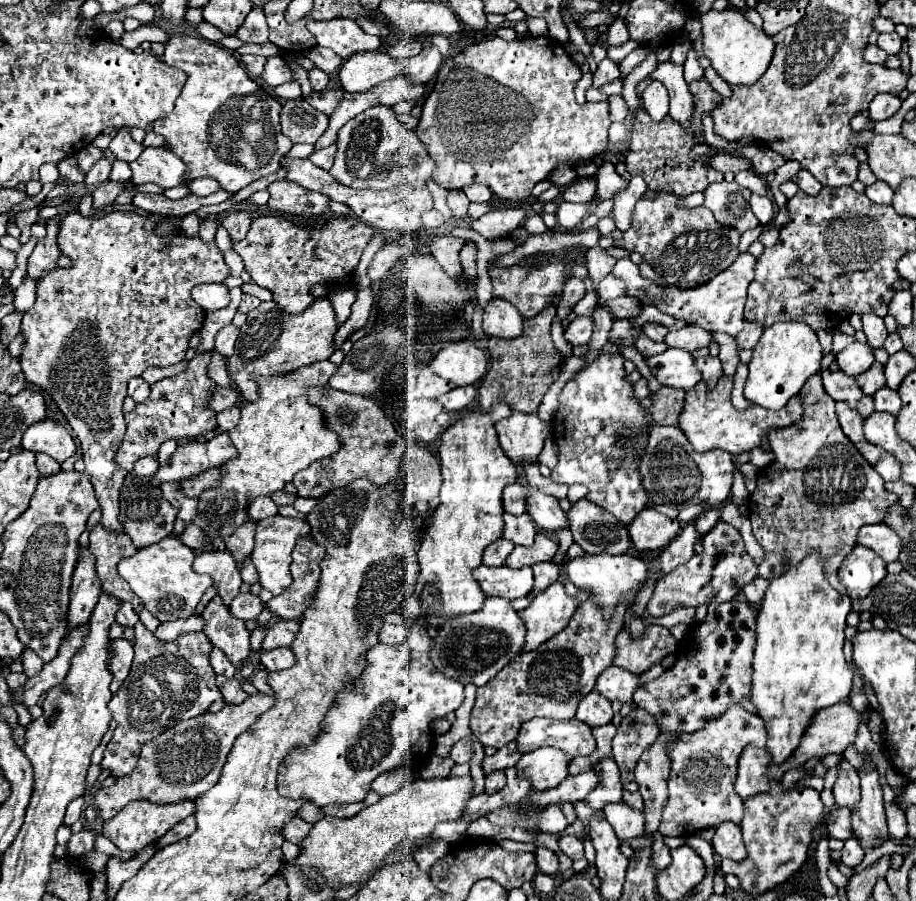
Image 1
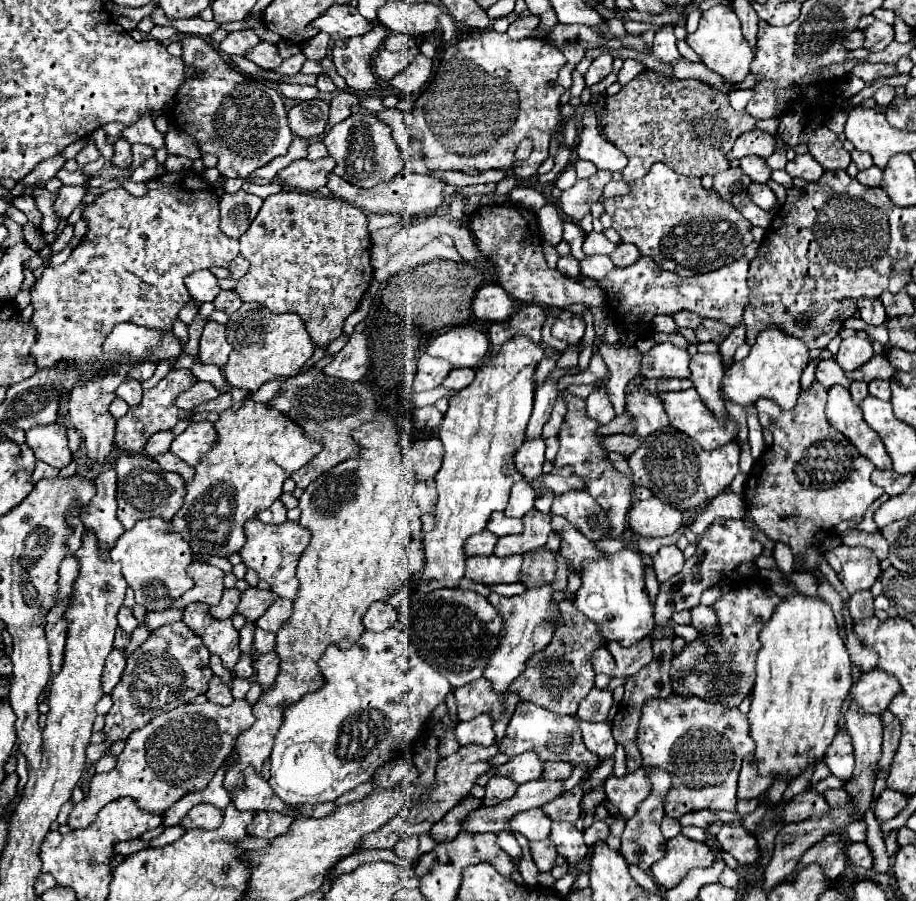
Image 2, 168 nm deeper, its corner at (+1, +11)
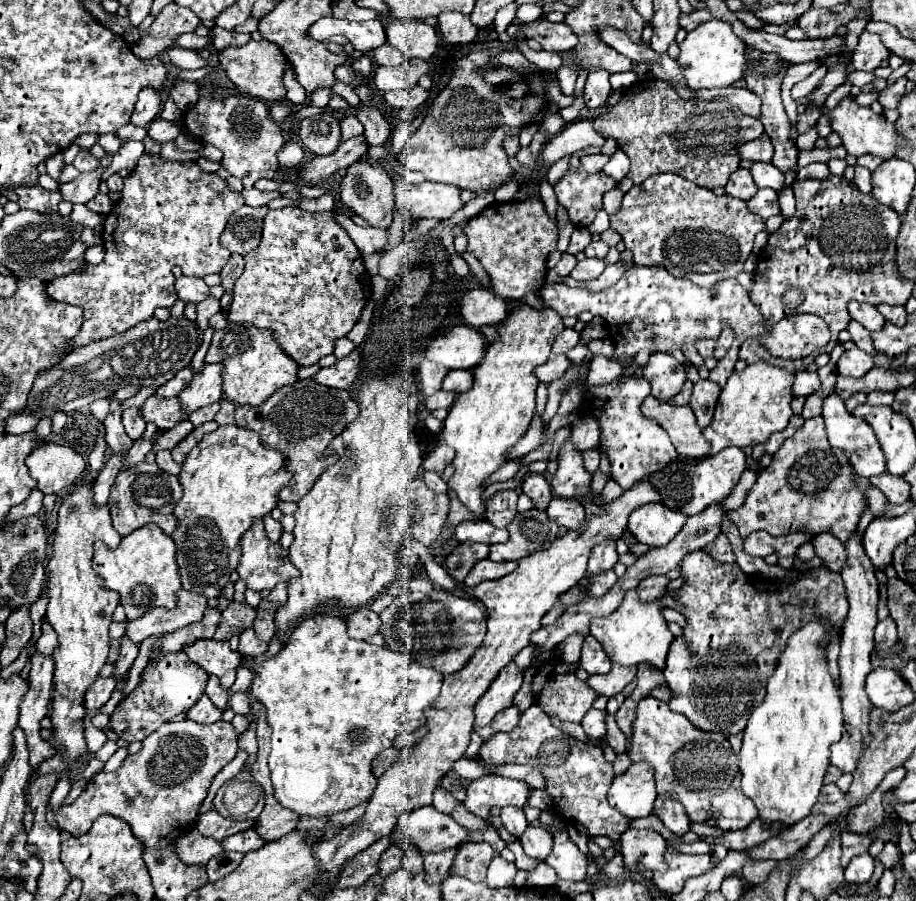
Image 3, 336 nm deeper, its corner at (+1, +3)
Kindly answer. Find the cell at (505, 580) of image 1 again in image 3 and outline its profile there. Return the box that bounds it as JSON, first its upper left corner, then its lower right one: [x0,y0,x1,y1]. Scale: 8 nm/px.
[465,558,517,588]

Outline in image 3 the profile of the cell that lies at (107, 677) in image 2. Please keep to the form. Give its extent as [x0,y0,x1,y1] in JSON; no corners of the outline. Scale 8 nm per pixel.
[85,676,117,708]

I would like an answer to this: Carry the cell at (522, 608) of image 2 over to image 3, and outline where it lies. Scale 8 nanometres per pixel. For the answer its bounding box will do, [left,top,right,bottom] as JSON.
[475,660,523,726]

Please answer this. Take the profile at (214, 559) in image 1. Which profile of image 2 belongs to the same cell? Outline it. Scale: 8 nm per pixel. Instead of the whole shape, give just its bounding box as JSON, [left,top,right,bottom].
[169,562,225,608]

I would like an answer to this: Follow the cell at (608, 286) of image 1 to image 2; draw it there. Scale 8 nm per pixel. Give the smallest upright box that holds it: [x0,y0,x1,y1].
[579,256,613,280]

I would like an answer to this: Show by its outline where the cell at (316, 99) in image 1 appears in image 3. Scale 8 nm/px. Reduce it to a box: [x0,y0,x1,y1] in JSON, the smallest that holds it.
[271,100,293,122]

